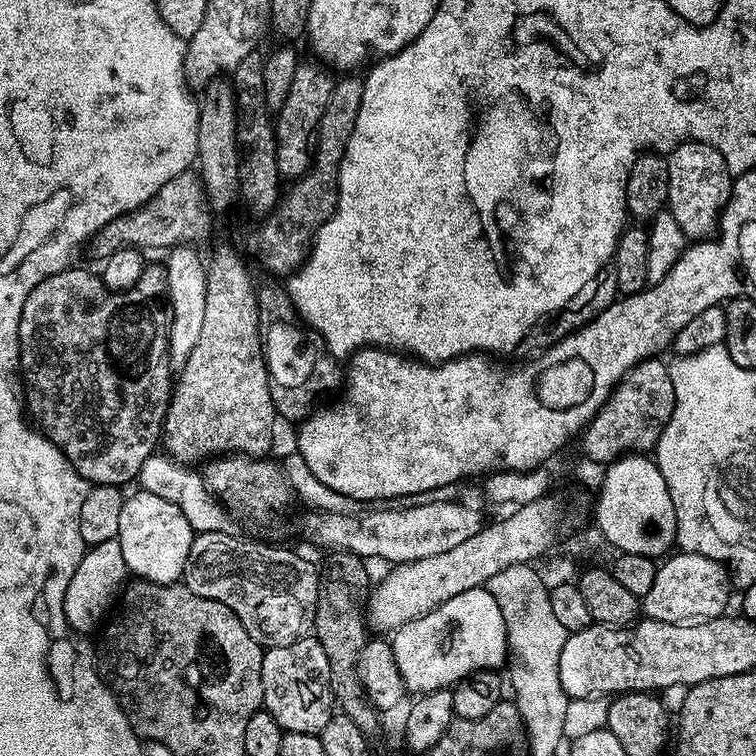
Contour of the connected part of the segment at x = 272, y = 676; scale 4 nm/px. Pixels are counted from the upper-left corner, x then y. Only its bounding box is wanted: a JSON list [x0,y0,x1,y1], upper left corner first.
[262,638,334,734]

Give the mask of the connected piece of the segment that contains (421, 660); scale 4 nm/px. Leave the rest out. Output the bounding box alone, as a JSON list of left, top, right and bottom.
[390,587,509,693]

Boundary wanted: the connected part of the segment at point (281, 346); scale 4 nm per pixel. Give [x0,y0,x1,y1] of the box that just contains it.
[262,319,342,422]

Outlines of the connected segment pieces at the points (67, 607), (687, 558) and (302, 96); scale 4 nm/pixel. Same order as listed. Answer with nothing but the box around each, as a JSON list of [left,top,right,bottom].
[[63,538,129,634],[642,550,729,626],[274,63,334,182]]

